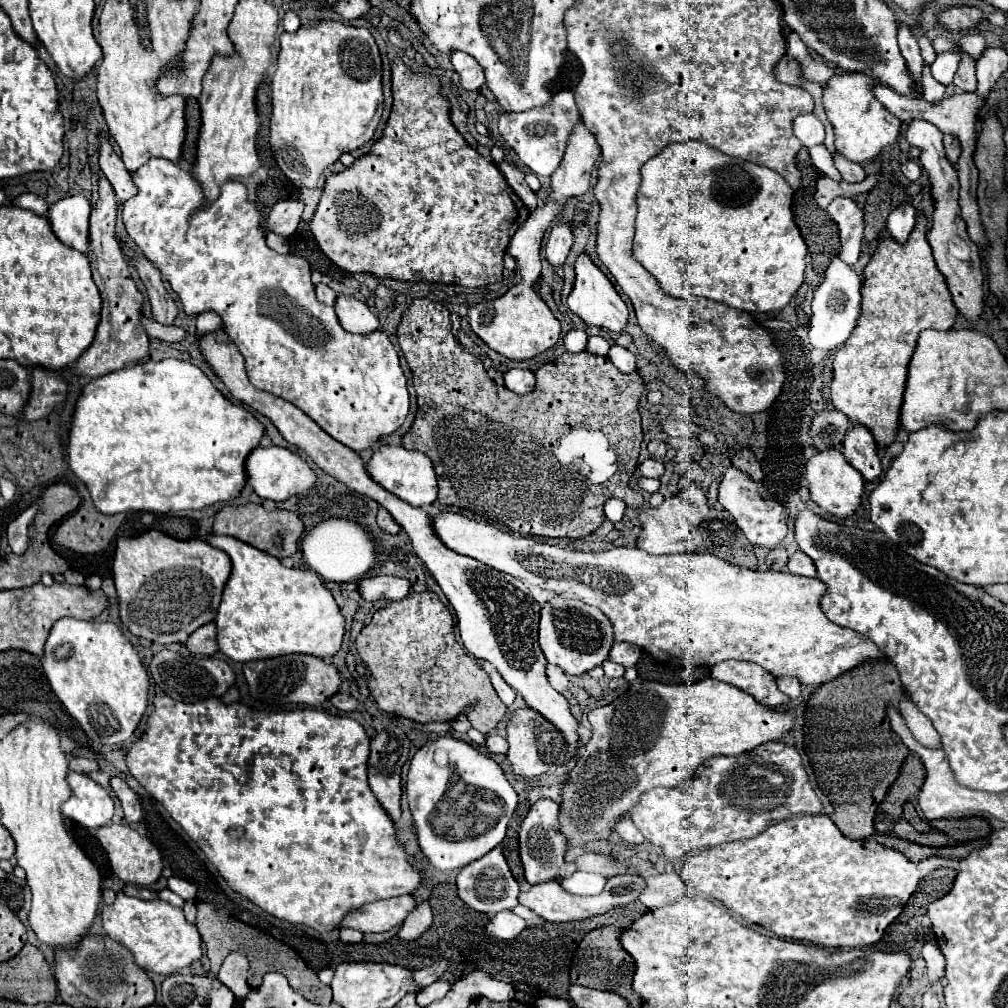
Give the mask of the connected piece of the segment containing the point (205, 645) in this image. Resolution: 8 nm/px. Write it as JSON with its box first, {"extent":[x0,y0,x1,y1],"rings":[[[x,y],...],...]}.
{"extent":[185,623,217,655],"rings":[[[207,623],[203,625],[199,631],[195,631],[185,647],[191,651],[191,653],[199,653],[199,655],[213,655],[217,651],[217,643],[215,643],[215,635],[217,635],[217,627],[213,623]]]}

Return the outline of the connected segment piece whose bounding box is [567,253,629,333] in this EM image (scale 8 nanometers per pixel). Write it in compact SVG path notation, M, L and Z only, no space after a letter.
M581 253L575 261L575 287L569 295L569 309L579 315L585 325L595 325L595 327L603 327L607 331L613 333L621 333L627 325L627 305L625 301L619 297L619 293L615 291L613 283L605 277L605 273L589 259L587 253Z

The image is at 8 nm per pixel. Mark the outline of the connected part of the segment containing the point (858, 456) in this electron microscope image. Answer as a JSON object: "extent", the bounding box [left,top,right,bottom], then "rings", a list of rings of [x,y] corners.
{"extent":[843,423,881,481],"rings":[[[857,423],[847,431],[843,439],[843,455],[867,481],[875,481],[879,477],[881,461],[877,457],[877,445],[865,425]]]}

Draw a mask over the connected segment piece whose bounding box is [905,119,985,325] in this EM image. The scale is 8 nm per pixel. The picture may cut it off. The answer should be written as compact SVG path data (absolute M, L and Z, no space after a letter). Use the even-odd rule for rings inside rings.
M911 121L907 129L907 141L915 147L921 147L921 165L929 173L931 183L931 195L935 199L935 211L933 211L933 227L929 229L929 243L933 247L933 257L937 261L939 271L945 275L949 291L953 295L953 303L959 311L959 315L975 325L981 319L983 313L983 261L979 257L979 247L969 239L965 221L961 217L959 209L959 179L957 169L951 165L951 161L945 155L943 147L943 133L929 121Z

